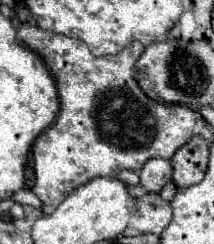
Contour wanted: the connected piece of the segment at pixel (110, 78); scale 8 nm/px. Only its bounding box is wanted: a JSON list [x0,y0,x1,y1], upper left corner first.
[16,25,196,213]

